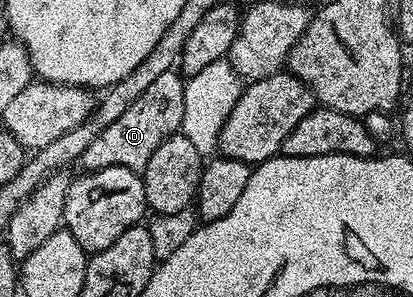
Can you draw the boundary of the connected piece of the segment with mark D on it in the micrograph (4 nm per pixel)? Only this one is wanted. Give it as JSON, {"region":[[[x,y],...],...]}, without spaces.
{"region":[[[180,71],[164,72],[123,110],[87,150],[83,150],[79,161],[82,169],[90,172],[98,172],[111,166],[120,168],[130,168],[132,172],[140,173],[151,162],[151,154],[159,150],[159,146],[169,136],[175,136],[180,133],[181,123],[183,122],[183,94],[185,93],[185,80]]]}

